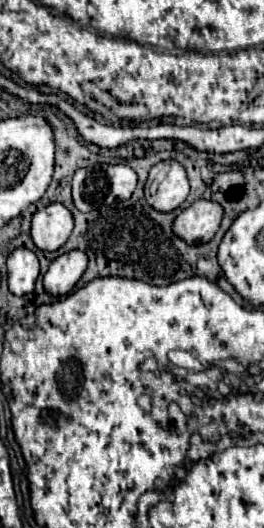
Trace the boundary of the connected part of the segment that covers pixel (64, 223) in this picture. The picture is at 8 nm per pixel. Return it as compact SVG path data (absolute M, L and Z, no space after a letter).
M49 204L33 214L31 238L39 250L59 250L73 230L73 216L63 204Z

